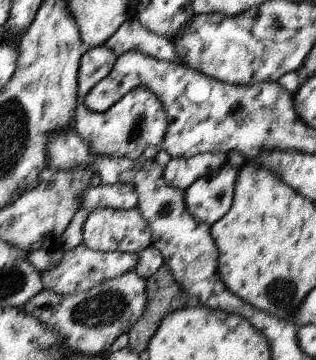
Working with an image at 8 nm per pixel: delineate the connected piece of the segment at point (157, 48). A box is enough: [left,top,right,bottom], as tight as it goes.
[103,18,180,63]

